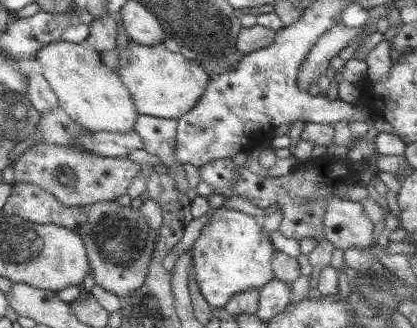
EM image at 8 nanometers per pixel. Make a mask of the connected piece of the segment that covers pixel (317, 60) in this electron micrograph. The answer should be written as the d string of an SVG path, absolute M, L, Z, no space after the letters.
M340 22L331 27L330 31L321 35L302 64L298 74L298 86L303 91L307 91L311 83L316 82L320 76L325 75L325 71L329 67L329 60L337 56L362 31L363 28L349 29Z

